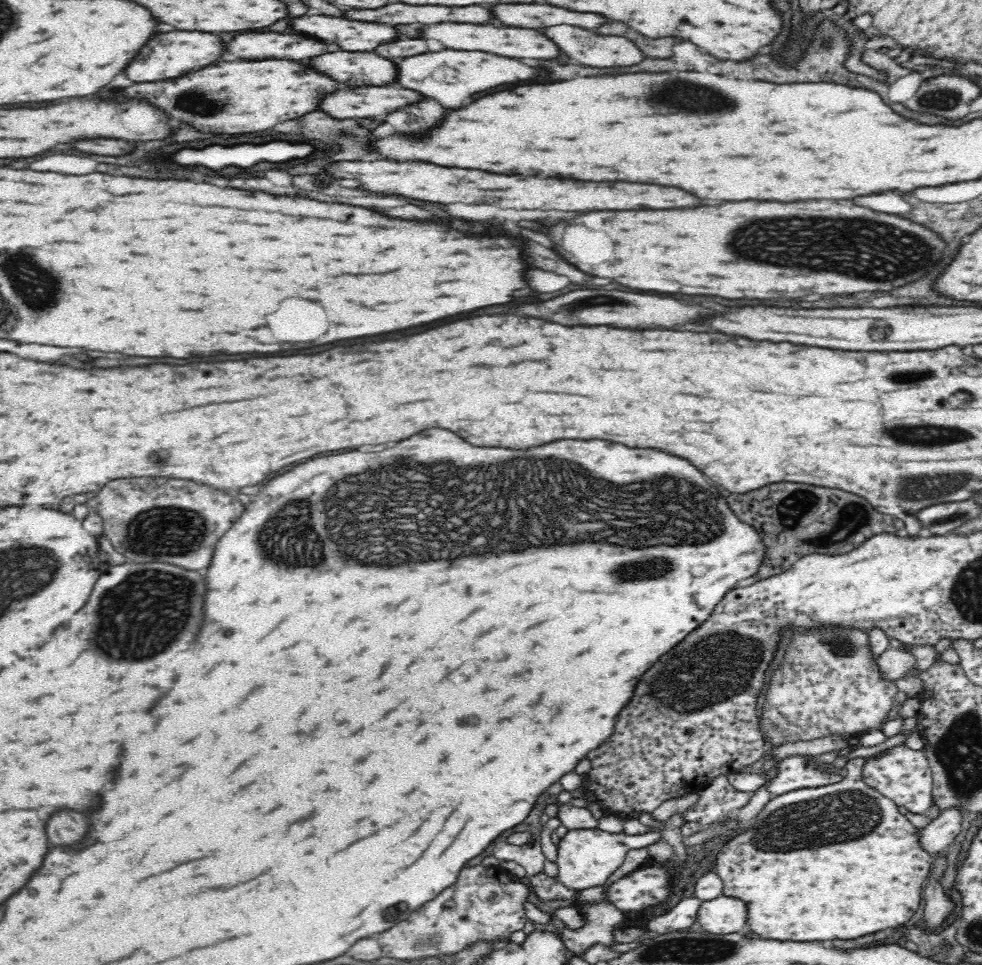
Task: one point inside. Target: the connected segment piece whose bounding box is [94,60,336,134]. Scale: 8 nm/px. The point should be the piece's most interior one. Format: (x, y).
(238, 96)

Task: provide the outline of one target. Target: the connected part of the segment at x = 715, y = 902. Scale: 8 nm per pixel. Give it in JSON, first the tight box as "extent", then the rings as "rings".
{"extent":[698,896,748,934],"rings":[[[728,896],[712,898],[700,904],[698,910],[698,924],[704,928],[704,932],[710,934],[736,934],[746,932],[748,912],[744,908],[744,902]]]}

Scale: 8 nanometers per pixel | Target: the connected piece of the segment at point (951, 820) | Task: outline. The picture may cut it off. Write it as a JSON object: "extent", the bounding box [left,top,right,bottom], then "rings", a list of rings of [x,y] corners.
{"extent":[918,808,962,858],"rings":[[[958,808],[944,810],[938,818],[930,820],[928,826],[918,830],[920,848],[924,848],[932,858],[946,852],[946,848],[960,834],[960,820],[962,820],[962,812],[958,812]]]}

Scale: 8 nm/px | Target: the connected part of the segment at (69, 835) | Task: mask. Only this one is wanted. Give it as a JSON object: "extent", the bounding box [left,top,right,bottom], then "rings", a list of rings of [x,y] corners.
{"extent":[46,810,86,844],"rings":[[[56,810],[46,820],[46,834],[50,844],[72,844],[86,832],[86,818],[76,810]]]}

